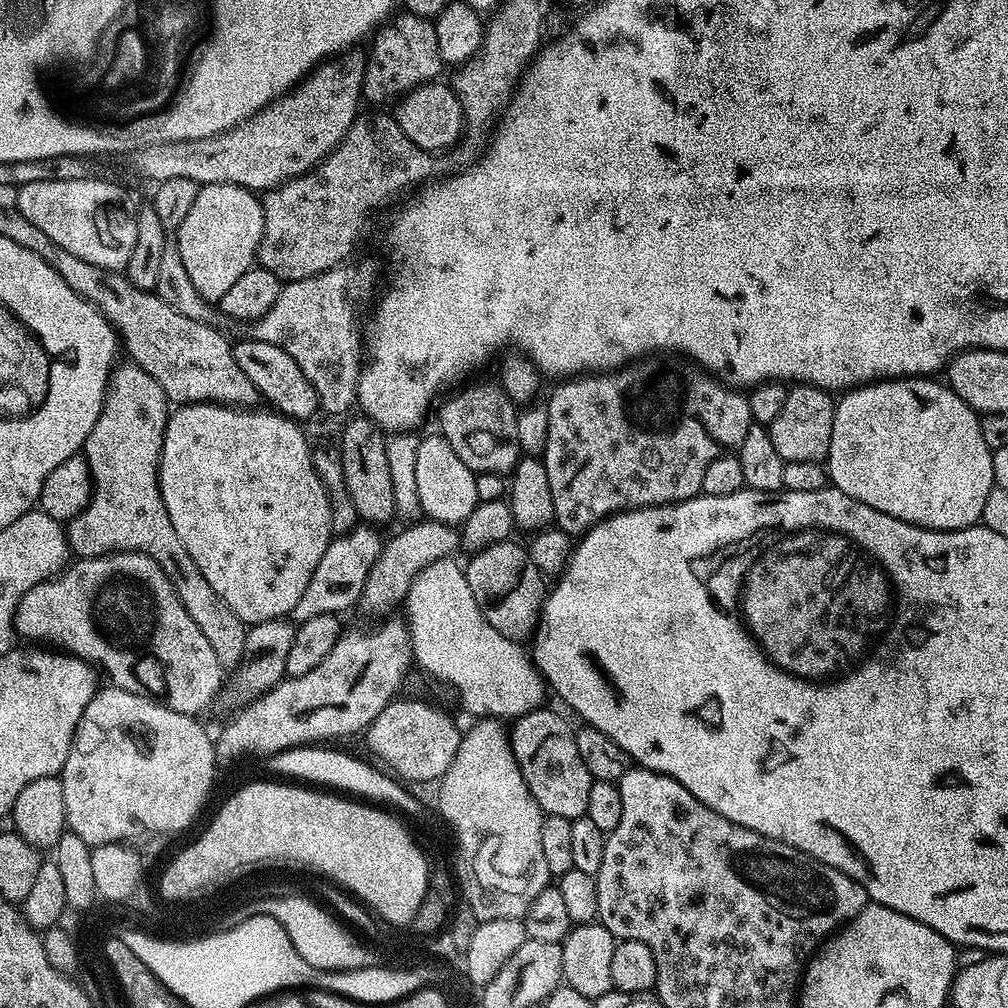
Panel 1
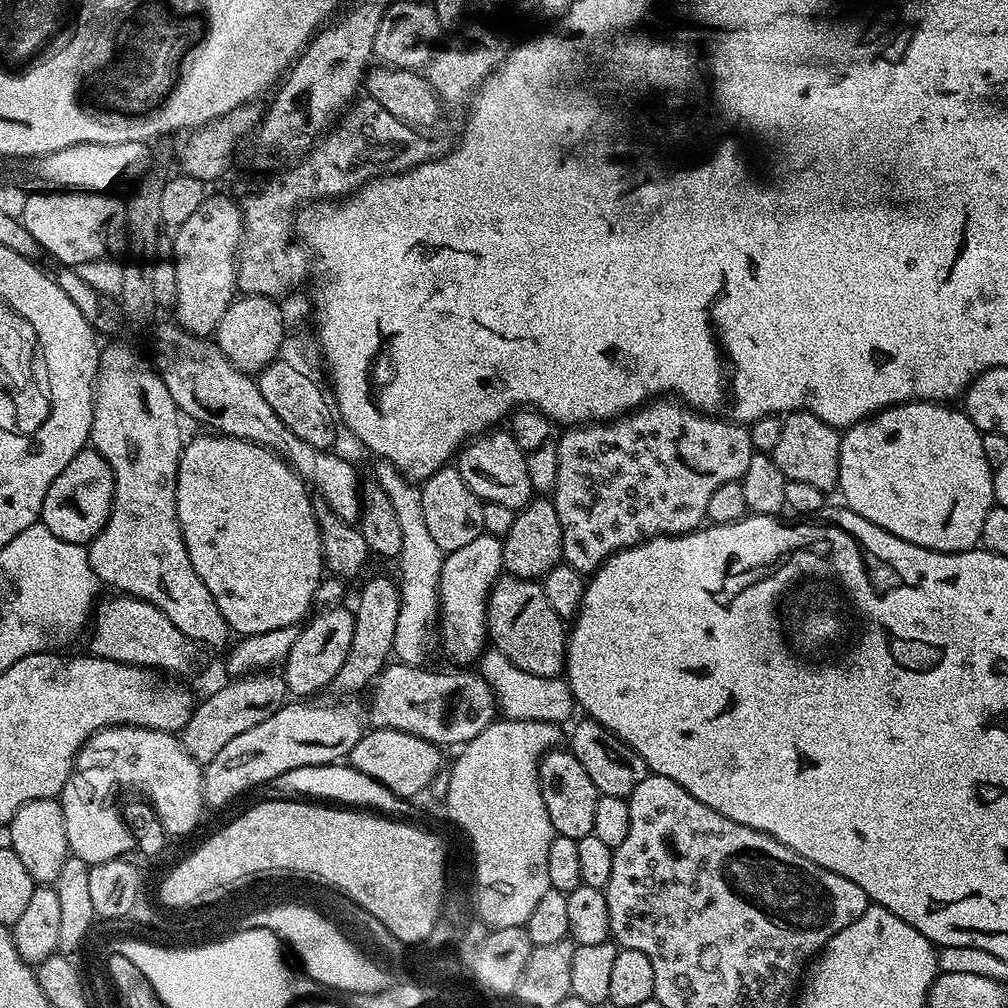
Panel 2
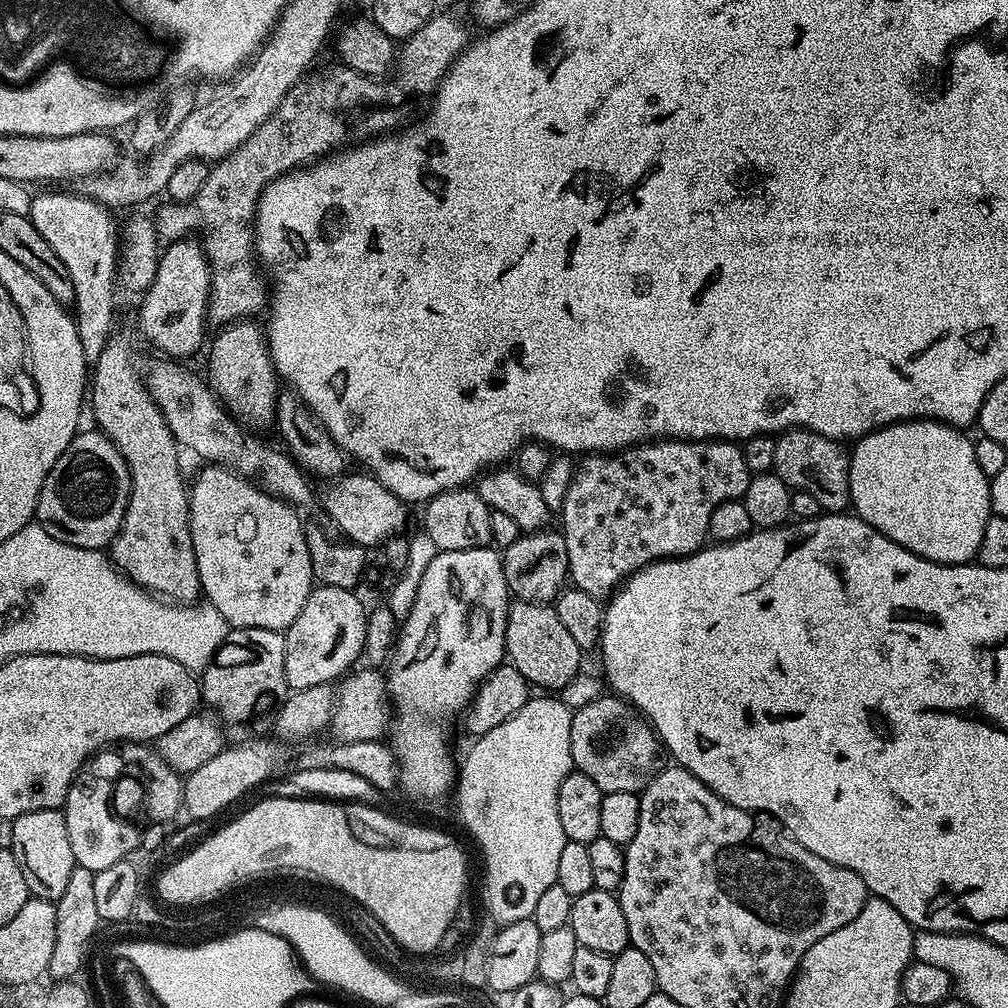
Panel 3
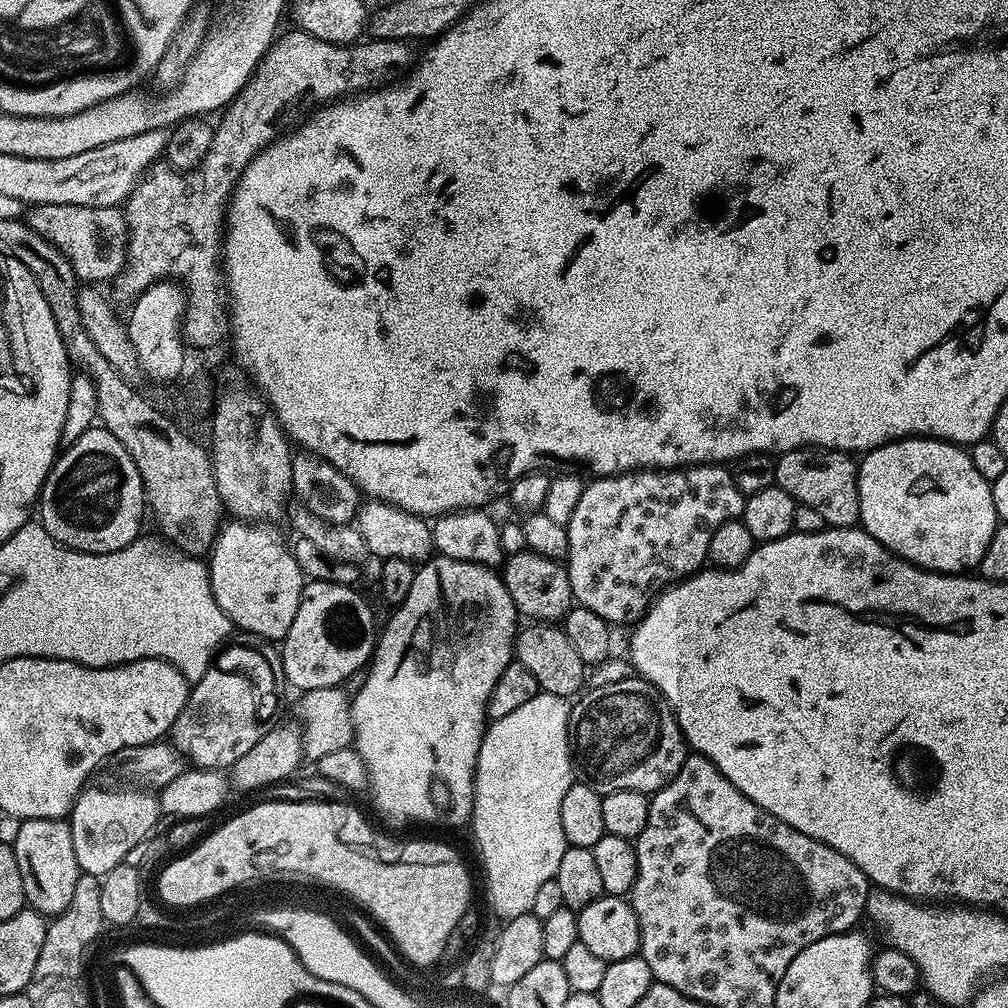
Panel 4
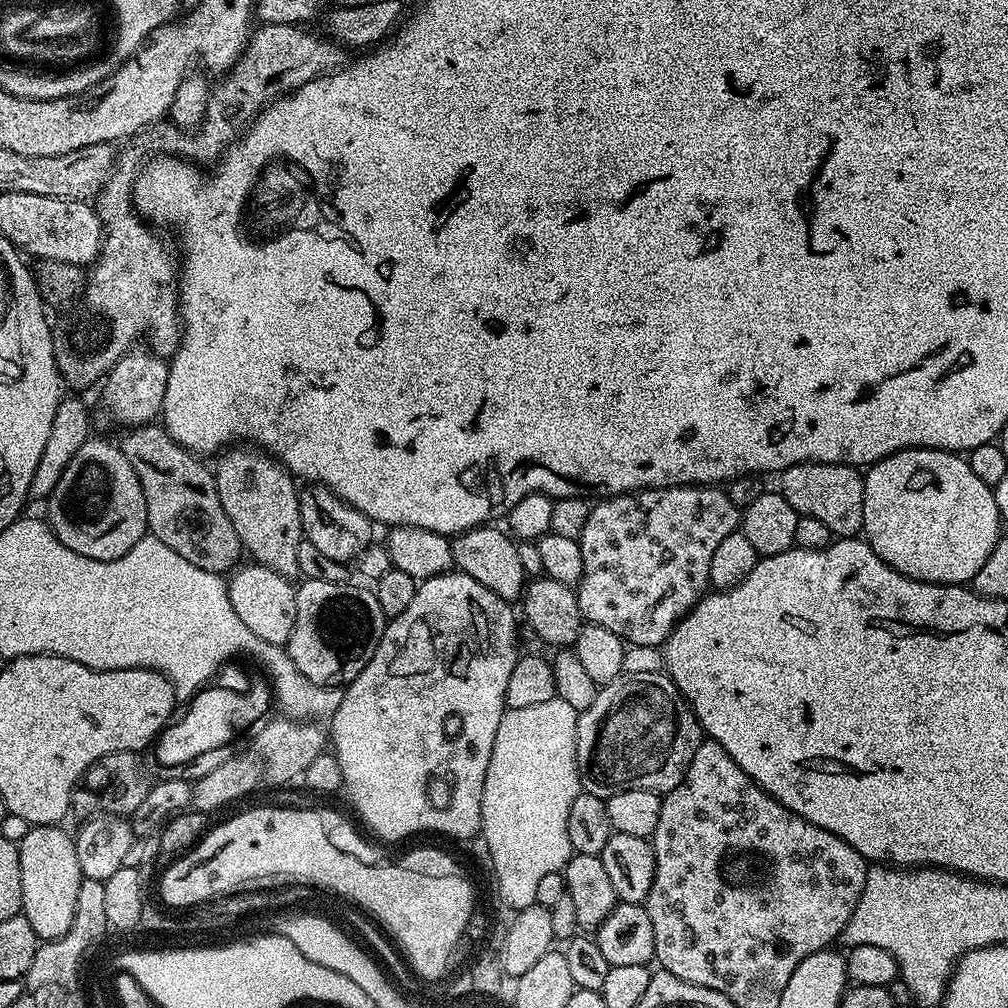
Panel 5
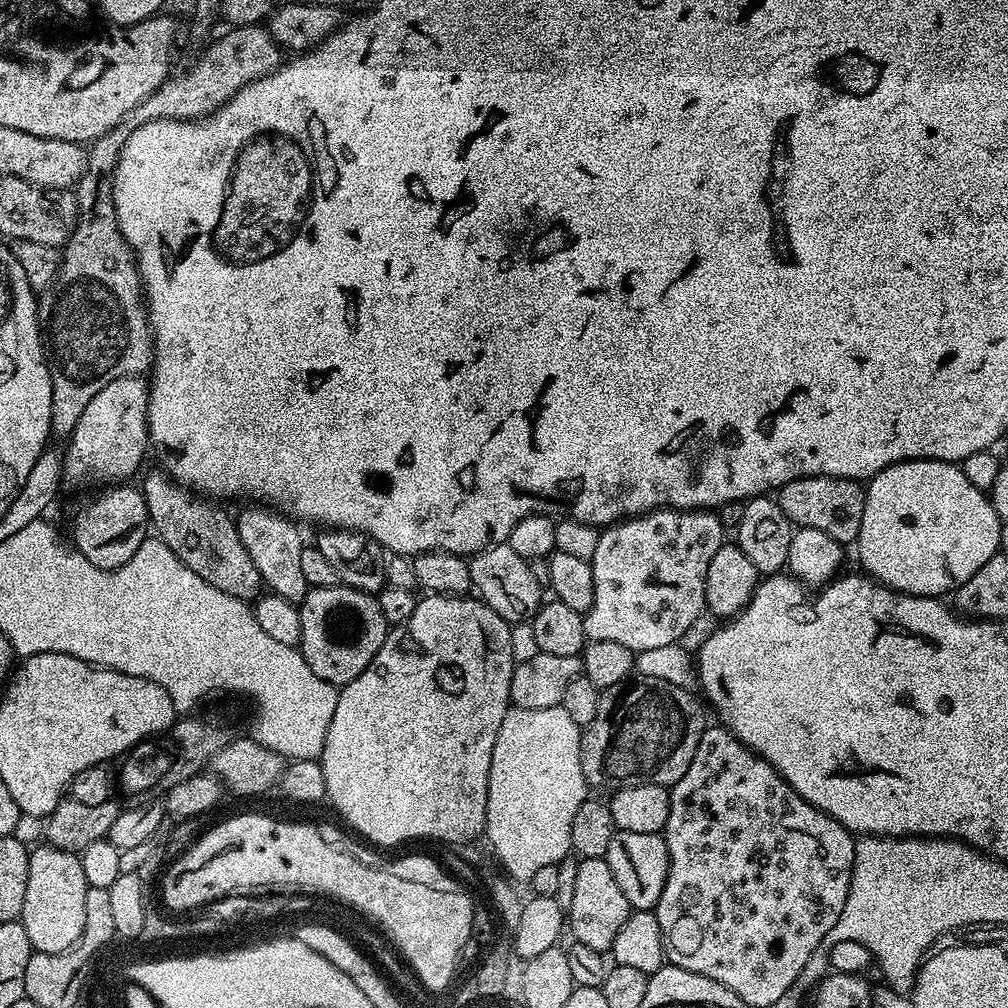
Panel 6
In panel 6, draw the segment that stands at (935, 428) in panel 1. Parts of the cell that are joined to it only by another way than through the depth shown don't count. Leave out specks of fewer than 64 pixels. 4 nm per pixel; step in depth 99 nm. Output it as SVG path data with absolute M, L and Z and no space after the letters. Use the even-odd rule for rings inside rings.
M903 460L897 464L892 464L886 470L879 472L877 476L867 481L864 490L864 509L862 510L862 530L858 530L858 538L854 541L854 549L860 555L860 564L865 573L872 579L885 584L887 588L892 588L895 592L904 592L907 596L935 596L944 598L955 593L957 588L961 588L990 558L1000 552L1000 525L1002 521L1000 515L994 510L991 499L978 486L974 486L966 479L966 474L960 469L959 463L950 460Z

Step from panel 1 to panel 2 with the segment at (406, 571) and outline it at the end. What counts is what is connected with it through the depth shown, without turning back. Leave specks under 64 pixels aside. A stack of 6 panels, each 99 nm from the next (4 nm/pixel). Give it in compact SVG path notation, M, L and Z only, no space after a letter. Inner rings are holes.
M376 576L364 584L360 592L360 601L354 604L354 642L350 646L350 654L346 654L346 662L342 662L342 670L330 685L340 698L350 698L355 691L371 685L379 676L385 664L389 663L392 643L401 631L398 626L398 610L400 609L400 585L388 576Z

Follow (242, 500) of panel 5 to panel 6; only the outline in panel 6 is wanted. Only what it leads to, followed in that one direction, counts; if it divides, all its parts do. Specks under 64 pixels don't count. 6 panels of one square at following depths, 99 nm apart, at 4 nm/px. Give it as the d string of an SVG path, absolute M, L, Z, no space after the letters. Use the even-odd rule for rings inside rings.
M248 506L235 517L237 532L242 538L242 546L246 546L246 554L254 566L258 566L258 574L263 587L271 595L286 598L286 602L299 606L308 593L309 586L302 574L302 550L306 540L300 537L297 521L277 512L268 506Z

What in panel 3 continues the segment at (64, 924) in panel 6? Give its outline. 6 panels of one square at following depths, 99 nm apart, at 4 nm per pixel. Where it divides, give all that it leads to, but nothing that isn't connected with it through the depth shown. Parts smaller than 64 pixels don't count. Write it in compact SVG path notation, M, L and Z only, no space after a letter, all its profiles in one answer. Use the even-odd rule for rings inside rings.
M60 808L34 810L12 821L11 850L18 858L18 866L26 877L26 886L32 896L55 902L62 898L70 874L78 867L74 850L70 850L70 834L66 834L66 818Z

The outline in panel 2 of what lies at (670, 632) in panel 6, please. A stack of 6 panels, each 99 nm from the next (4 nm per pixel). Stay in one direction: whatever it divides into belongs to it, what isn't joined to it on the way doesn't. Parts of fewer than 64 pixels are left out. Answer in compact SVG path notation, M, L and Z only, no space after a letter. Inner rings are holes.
M656 398L643 406L617 416L611 422L596 422L591 426L572 426L564 432L556 444L558 454L558 482L550 493L550 499L556 506L558 522L562 526L562 550L564 551L563 563L569 564L574 570L582 574L591 574L597 568L602 567L604 561L615 552L624 548L632 548L643 540L653 540L656 536L680 536L683 532L694 532L705 523L710 506L710 498L714 490L726 482L740 481L750 466L750 458L753 454L753 446L750 442L748 428L743 424L723 419L719 416L709 416L688 407L683 402L677 402L672 398Z

